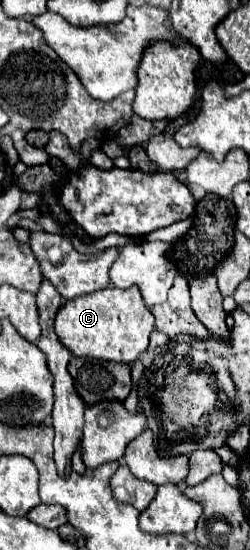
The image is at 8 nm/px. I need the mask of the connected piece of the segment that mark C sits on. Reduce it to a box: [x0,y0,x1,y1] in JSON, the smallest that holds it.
[55,287,155,363]

